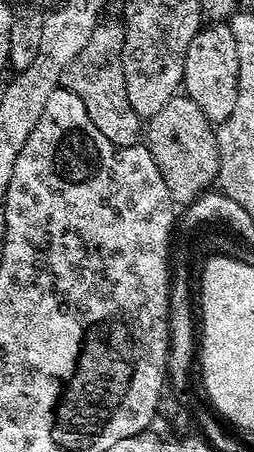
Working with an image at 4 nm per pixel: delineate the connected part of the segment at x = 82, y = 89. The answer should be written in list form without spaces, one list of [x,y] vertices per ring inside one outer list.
[[[118,16],[100,19],[93,27],[93,35],[89,35],[89,43],[81,47],[77,59],[65,67],[62,88],[73,91],[81,103],[85,103],[85,111],[89,119],[93,119],[93,127],[109,139],[114,145],[137,145],[141,141],[141,119],[137,111],[129,103],[129,95],[125,91],[125,71],[121,63],[121,55],[125,47],[125,27]]]

